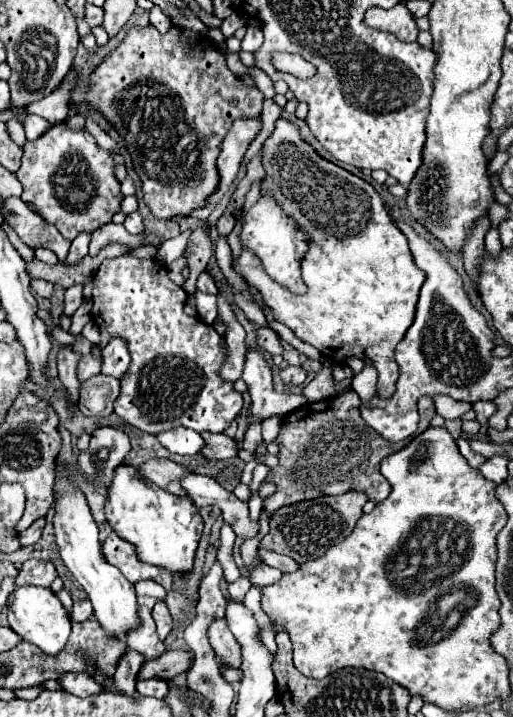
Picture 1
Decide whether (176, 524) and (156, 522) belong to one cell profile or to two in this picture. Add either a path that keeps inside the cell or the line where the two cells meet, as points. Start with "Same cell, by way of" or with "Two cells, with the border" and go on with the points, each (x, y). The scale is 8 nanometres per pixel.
Same cell, by way of (166, 524)

